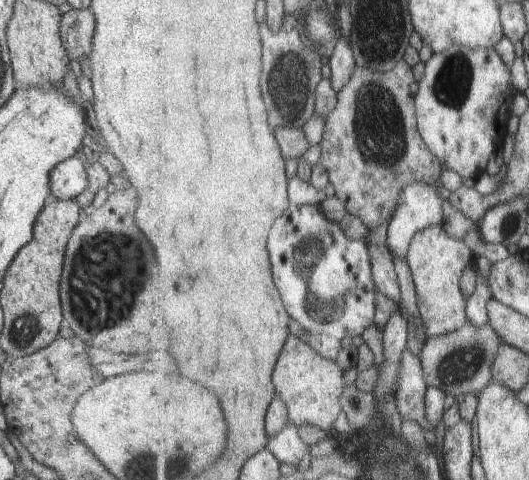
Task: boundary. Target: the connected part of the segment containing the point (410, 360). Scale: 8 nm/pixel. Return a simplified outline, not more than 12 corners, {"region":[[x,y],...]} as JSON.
{"region":[[408,348],[395,392],[406,421],[436,432],[422,357]]}

